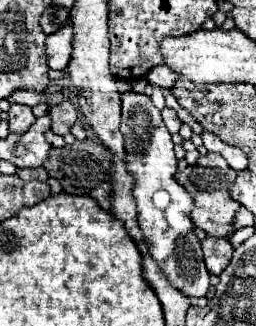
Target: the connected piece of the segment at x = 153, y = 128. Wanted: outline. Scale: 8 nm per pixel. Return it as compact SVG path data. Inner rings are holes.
M131 90L125 92L121 100L121 134L125 136L127 172L135 180L133 198L137 202L137 222L143 232L143 240L159 270L181 294L187 298L203 298L209 290L209 272L203 260L201 242L195 234L195 226L191 224L193 198L173 176L177 172L177 158L171 134L149 96Z

